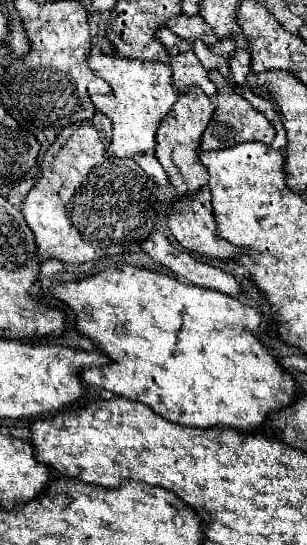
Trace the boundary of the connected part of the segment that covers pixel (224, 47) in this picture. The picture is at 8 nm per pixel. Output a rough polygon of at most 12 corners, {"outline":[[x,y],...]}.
{"outline":[[229,38],[209,44],[209,50],[217,56],[229,58],[237,50]]}

